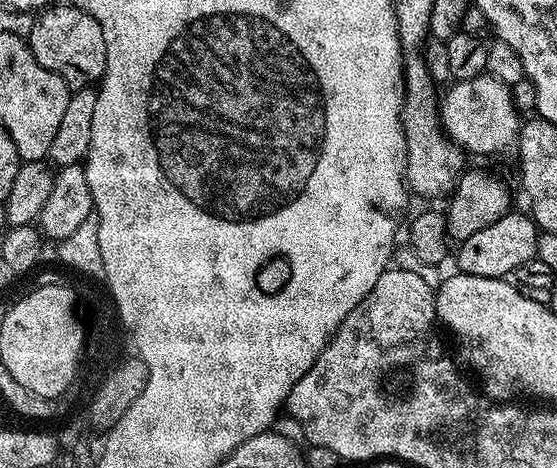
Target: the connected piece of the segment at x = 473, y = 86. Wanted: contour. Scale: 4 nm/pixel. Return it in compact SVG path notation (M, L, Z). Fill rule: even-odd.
M484 72L475 78L455 82L451 88L447 95L442 95L439 121L443 124L443 131L459 145L460 150L468 155L495 154L506 146L516 145L521 111L514 104L510 86Z

